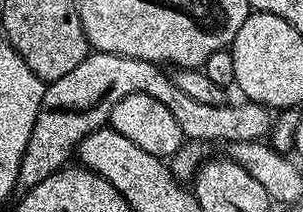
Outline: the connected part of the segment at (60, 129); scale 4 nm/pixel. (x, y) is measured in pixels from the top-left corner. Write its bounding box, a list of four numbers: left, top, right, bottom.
[18,51,275,186]

